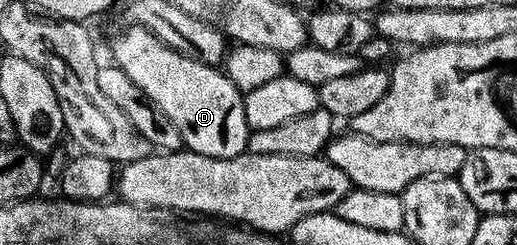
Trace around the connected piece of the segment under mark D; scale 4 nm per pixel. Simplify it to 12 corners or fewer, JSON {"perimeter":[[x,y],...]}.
{"perimeter":[[149,29],[111,43],[183,147],[247,151],[244,92]]}

